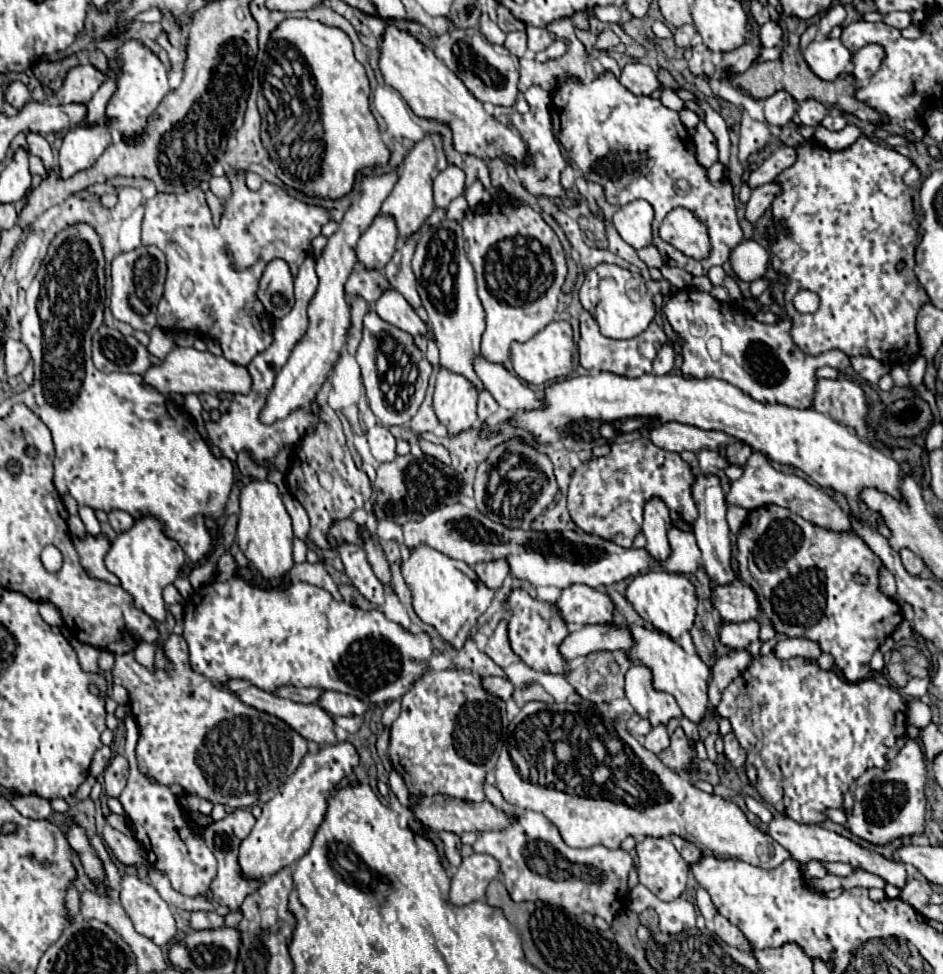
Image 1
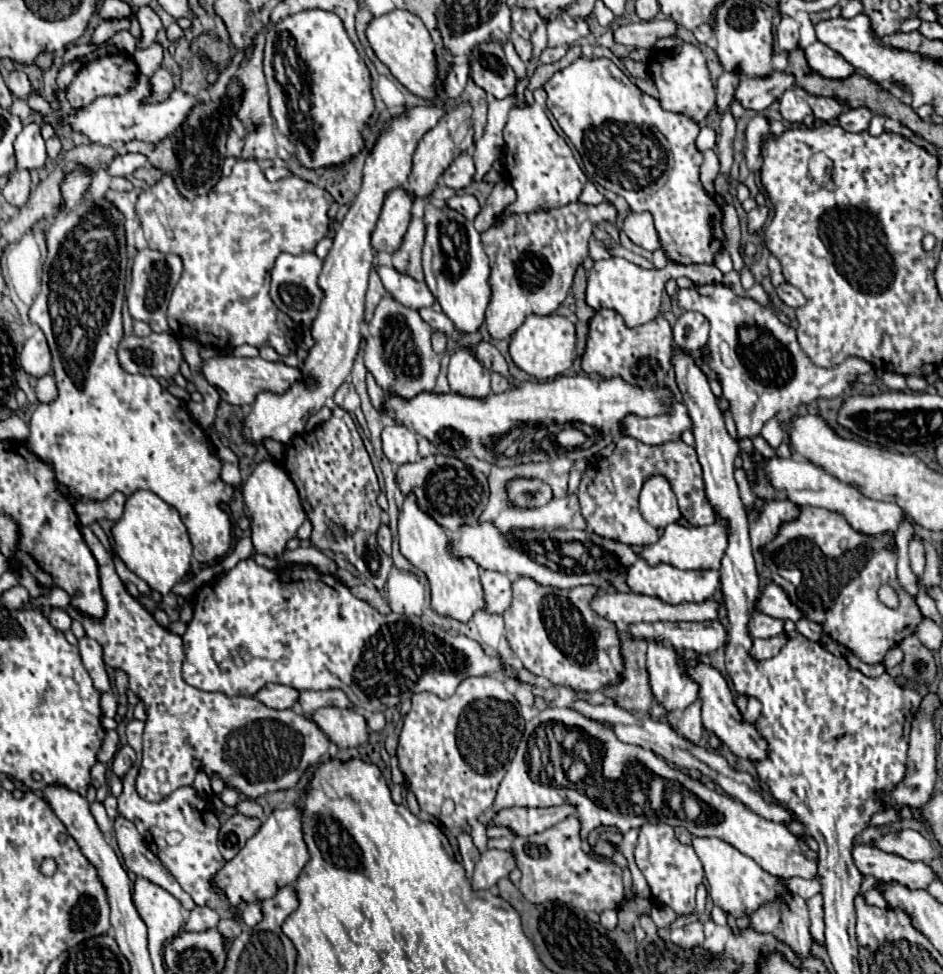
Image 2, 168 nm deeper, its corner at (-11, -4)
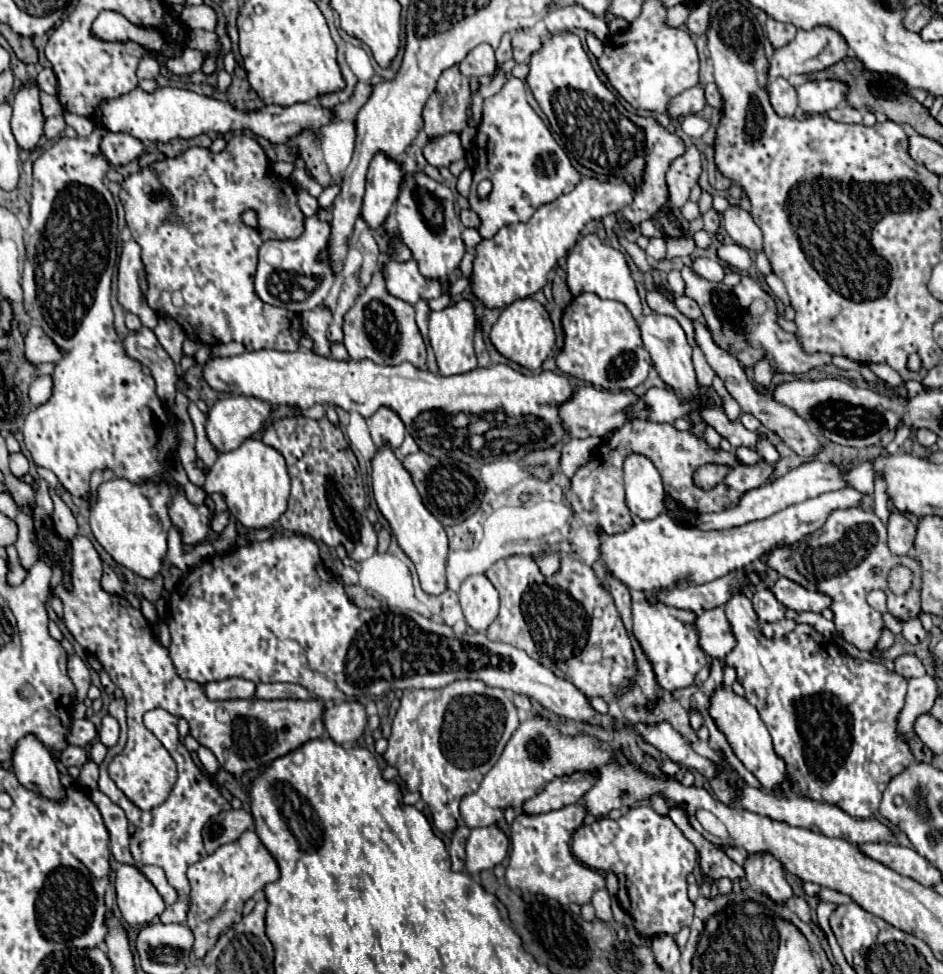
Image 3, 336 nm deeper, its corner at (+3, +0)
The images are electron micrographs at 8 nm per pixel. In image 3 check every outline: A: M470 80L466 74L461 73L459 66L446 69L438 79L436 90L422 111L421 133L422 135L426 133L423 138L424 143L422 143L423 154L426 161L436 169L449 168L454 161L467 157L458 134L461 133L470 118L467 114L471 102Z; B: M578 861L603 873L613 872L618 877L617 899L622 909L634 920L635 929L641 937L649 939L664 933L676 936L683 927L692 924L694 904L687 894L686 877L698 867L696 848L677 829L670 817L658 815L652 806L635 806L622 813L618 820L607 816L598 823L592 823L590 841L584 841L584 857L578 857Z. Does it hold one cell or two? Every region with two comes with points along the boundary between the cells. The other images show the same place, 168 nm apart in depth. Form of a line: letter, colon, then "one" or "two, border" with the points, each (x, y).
A: two, border (457, 134), (453, 131), (448, 132), (424, 141)
B: one

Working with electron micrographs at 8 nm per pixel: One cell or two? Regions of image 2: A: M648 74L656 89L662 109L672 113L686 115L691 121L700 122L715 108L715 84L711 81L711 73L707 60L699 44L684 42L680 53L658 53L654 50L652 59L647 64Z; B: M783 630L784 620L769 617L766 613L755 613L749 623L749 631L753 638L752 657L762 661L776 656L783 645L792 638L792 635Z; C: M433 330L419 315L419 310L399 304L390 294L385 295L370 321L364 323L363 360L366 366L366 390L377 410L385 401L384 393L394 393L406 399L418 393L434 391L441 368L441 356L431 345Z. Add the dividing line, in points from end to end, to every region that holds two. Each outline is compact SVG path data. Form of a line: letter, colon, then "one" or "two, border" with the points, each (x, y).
A: one
B: two, border (783, 632), (767, 638), (753, 638)
C: two, border (367, 372), (370, 373), (384, 392)

